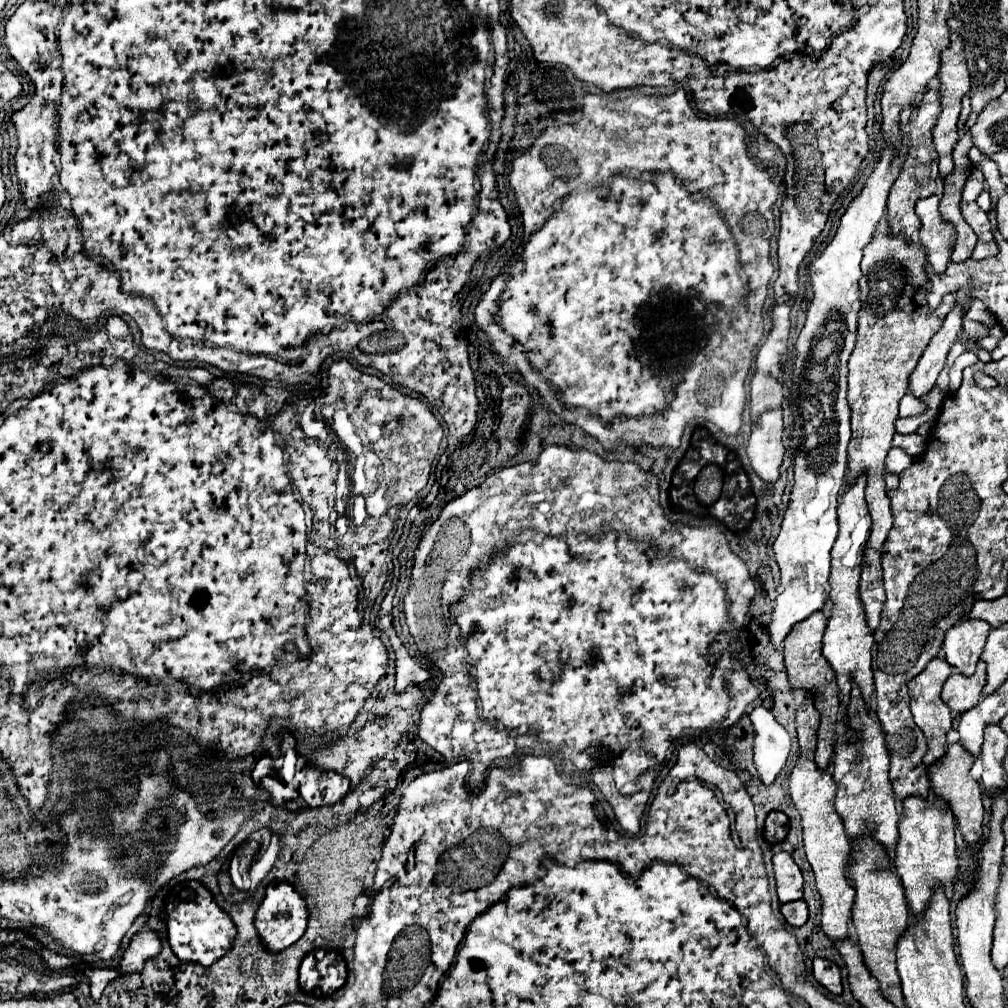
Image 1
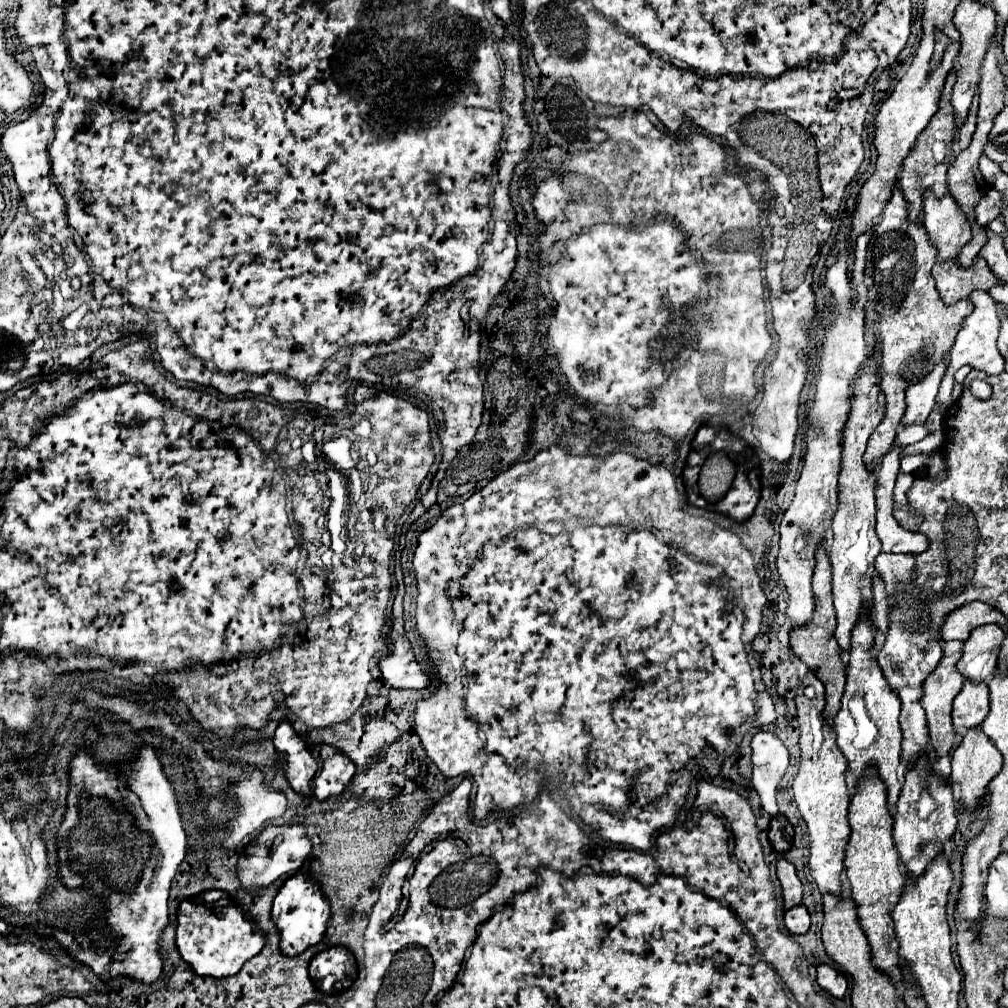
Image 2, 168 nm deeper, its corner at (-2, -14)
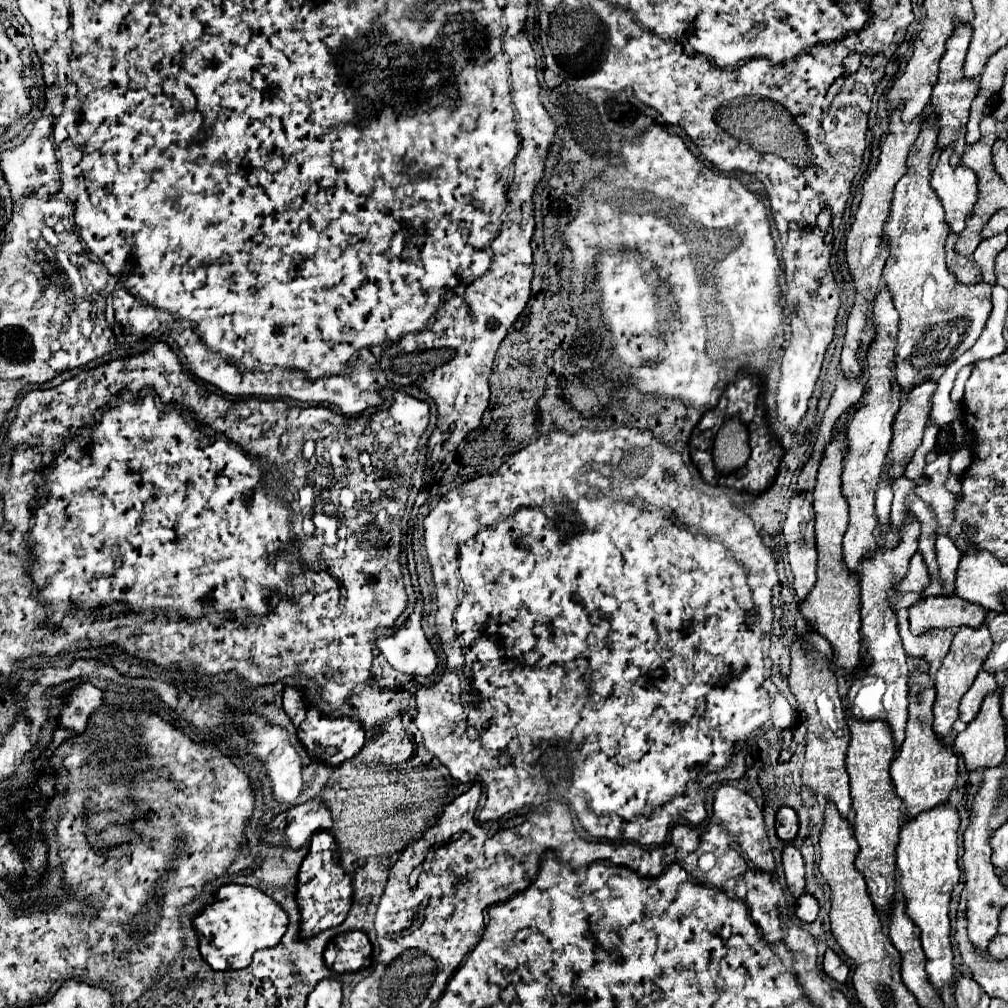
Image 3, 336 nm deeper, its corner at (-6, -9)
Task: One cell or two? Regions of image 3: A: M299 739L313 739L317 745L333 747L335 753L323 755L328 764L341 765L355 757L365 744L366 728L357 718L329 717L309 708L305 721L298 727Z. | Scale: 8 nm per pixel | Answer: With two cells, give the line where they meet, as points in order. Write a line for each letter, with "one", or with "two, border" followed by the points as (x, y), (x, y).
A: one

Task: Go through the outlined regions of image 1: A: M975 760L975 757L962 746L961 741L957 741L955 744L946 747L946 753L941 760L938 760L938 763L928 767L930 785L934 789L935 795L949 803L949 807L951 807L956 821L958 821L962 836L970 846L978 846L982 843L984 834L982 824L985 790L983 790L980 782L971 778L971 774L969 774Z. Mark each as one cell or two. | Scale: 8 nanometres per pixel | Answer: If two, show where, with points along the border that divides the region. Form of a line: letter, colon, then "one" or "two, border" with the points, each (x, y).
A: one

